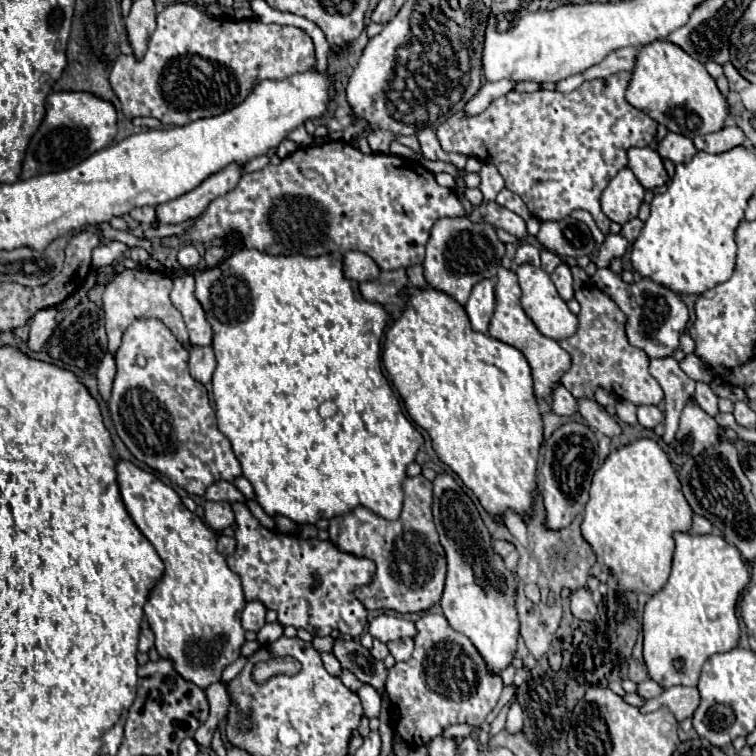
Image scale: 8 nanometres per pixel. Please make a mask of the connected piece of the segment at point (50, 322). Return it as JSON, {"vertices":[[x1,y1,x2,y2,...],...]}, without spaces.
{"vertices":[[46,308,46,310,38,310,32,316,32,324,30,324,30,336,28,336,28,346,32,350,42,350,46,346,46,340,50,340,50,336,54,334,54,328,58,326,58,316,60,310,58,308]]}

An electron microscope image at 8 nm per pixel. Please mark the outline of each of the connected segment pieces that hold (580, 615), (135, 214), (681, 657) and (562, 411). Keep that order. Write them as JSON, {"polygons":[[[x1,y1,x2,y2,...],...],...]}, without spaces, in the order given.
{"polygons":[[[578,588,570,596,570,610,578,620,592,620,598,612,598,606,588,588]],[[144,206,144,208,134,208,130,212,130,216,140,222,140,224,146,224,146,226,154,226,156,224,156,210,152,206]],[[676,532,674,534,676,552,672,562,672,574,666,586,656,592,644,606,644,662,648,666,648,674,652,680,662,684,664,688,686,684,694,686,698,682,702,664,720,652,728,652,738,644,740,624,736,616,736,602,750,582,750,574,746,570,744,558,730,542,716,534,690,534]],[[562,384,554,386,550,406,560,416,572,416,572,414,576,414,576,398]]]}

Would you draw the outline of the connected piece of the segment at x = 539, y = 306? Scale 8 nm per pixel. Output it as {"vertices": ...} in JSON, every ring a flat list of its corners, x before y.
{"vertices":[[522,264,516,268,516,274,518,274,518,282,520,282,520,288,522,288,522,308,526,312,526,316,534,322,534,326,548,338,560,342,564,338,570,338,574,336,574,332,578,330,578,318,576,314,570,312,570,308,566,306,566,302,560,298,560,294,556,292,556,286,552,284,550,276,542,270,542,268,536,268,532,264]]}

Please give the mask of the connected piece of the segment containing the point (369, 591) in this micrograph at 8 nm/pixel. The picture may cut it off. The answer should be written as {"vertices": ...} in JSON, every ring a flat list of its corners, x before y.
{"vertices":[[422,474,402,482,404,508,398,520,388,522,372,514,364,506,334,516,328,522,330,540,342,550,356,556,366,556,376,562,376,578,370,586,356,588,358,600,366,610,394,610,400,614,430,610,440,602,446,580,444,548,438,542,432,522,432,482]]}

